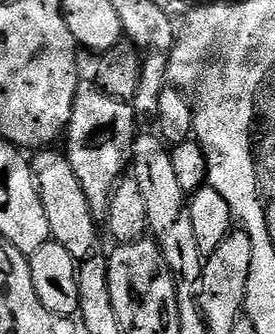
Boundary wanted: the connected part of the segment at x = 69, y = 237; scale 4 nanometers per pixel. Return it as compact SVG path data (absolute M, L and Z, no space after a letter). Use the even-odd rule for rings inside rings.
M42 149L32 159L34 179L38 183L40 201L44 201L44 213L48 213L50 238L53 242L64 245L68 253L79 261L85 261L98 247L99 220L95 219L88 205L88 197L84 197L84 189L80 189L80 181L76 173L72 173L72 165L65 154L58 149Z

